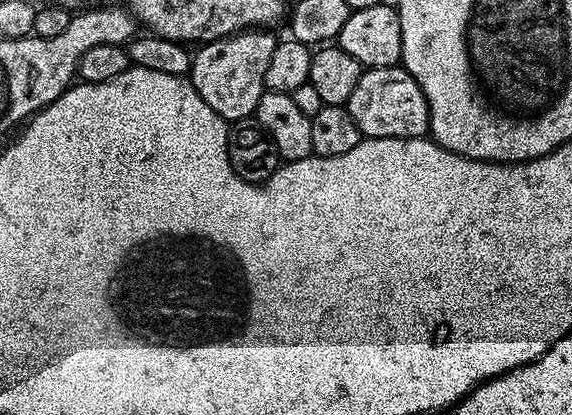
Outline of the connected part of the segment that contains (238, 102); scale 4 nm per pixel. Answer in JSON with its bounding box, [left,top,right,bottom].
[189,29,277,123]

